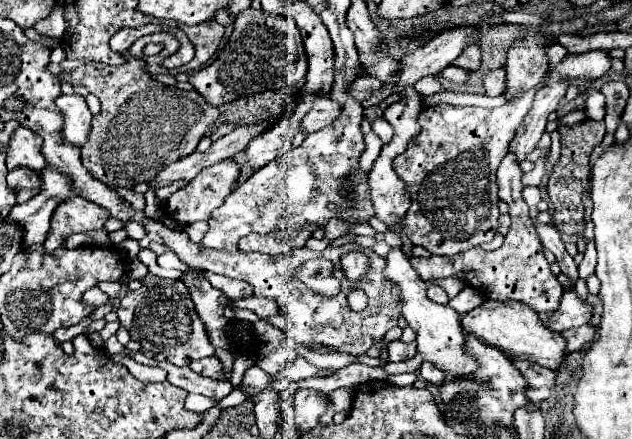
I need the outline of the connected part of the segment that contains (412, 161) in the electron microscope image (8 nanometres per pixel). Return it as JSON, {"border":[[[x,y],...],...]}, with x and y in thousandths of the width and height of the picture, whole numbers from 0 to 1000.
{"border":[[[851,200],[829,210],[820,228],[801,232],[794,246],[750,246],[750,241],[712,241],[693,237],[687,246],[668,251],[661,278],[668,301],[652,319],[646,342],[623,364],[627,396],[639,410],[642,433],[652,446],[652,469],[642,483],[642,538],[655,560],[674,565],[680,579],[725,579],[731,569],[775,551],[788,519],[788,424],[785,387],[804,346],[804,328],[816,305],[826,269],[842,241]]]}

